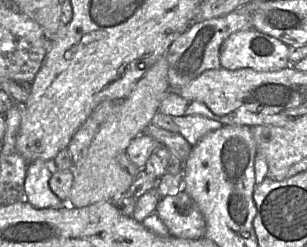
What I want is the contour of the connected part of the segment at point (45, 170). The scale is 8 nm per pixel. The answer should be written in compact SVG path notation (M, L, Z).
M36 160L27 164L24 182L25 200L33 207L57 209L65 204L50 189L49 180L52 173L52 165L47 161Z

